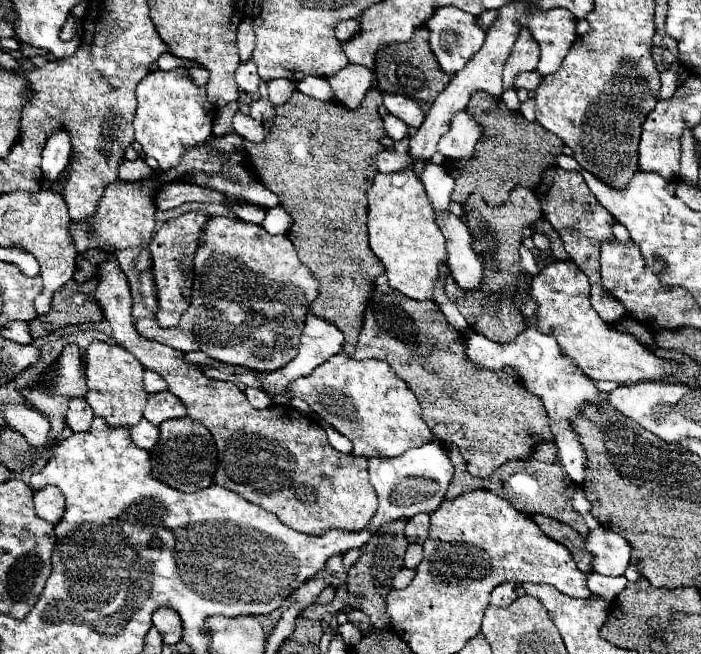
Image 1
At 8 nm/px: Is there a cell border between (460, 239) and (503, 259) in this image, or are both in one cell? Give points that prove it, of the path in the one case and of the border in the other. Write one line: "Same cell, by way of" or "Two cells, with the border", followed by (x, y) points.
Two cells, with the border (463, 218), (465, 219), (465, 223), (467, 224), (467, 227), (470, 229), (470, 232), (474, 236)

